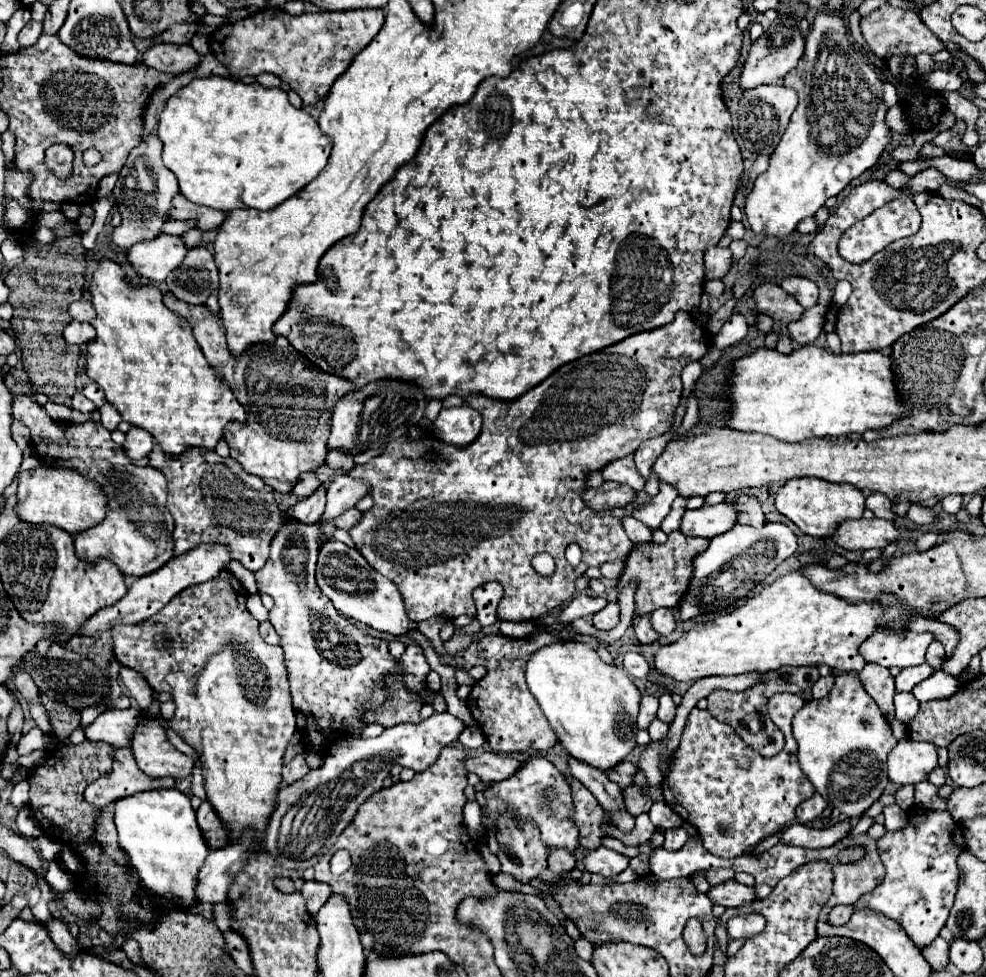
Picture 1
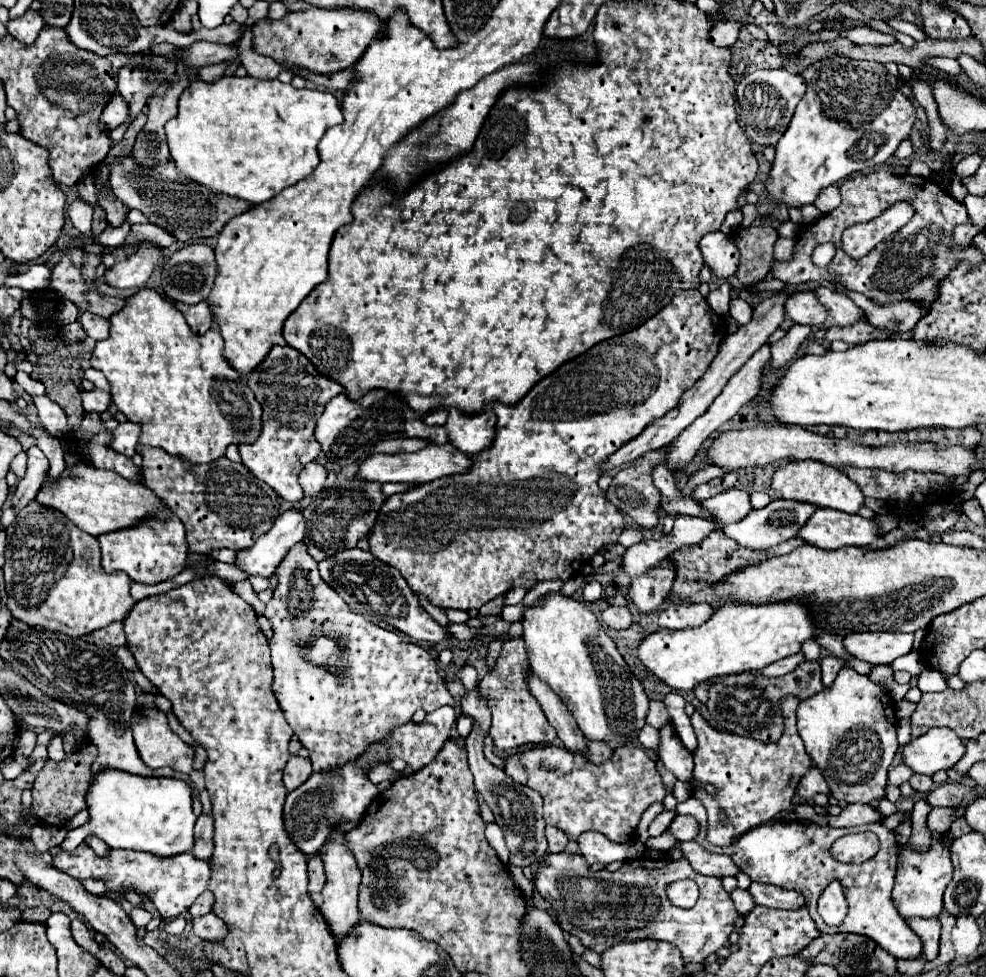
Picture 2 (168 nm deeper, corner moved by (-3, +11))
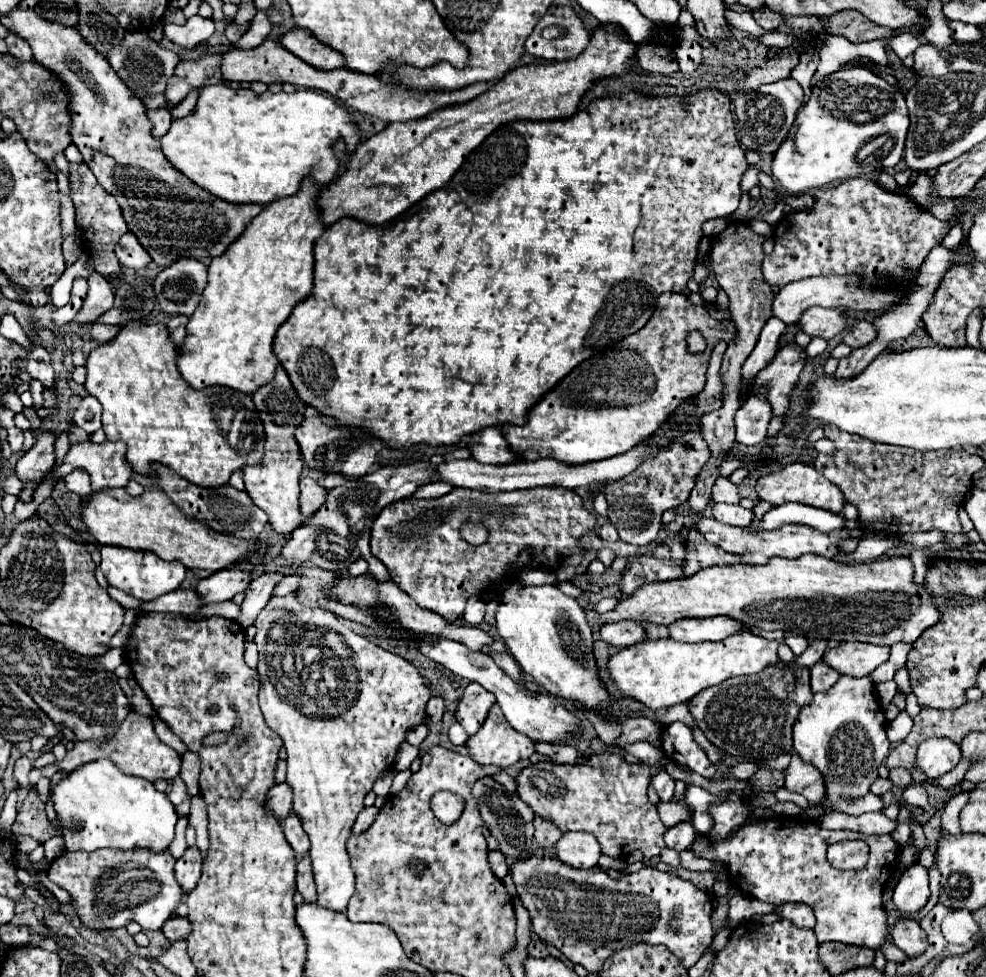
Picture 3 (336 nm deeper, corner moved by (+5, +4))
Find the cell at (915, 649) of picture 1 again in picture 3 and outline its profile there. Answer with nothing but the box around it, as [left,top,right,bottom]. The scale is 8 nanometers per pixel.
[823,643,889,677]

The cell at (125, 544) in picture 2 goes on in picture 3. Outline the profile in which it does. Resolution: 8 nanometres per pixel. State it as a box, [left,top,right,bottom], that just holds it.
[101,547,187,601]

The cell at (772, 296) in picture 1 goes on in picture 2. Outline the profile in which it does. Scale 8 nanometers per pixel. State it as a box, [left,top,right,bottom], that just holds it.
[785,292,827,326]

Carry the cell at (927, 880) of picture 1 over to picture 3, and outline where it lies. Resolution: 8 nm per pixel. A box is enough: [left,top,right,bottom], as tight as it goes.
[893,863,929,913]

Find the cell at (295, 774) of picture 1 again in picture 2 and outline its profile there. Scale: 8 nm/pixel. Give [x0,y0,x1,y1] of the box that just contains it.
[283,756,313,790]

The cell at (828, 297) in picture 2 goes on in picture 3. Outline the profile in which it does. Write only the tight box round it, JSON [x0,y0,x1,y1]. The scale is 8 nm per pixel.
[845,321,875,349]

